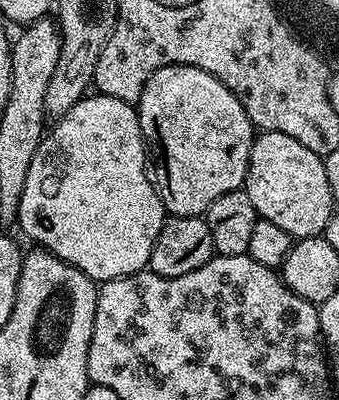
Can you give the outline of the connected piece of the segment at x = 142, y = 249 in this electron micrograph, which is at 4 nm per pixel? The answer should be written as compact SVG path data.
M85 95L66 115L55 122L56 125L47 130L40 139L40 146L34 151L34 159L30 159L30 171L26 171L26 183L22 187L22 199L18 214L18 226L39 248L48 250L58 259L78 267L91 281L103 283L113 281L126 275L148 269L150 251L154 251L154 239L158 239L158 231L162 231L166 220L166 210L160 201L160 195L153 178L150 176L150 153L144 144L139 112L122 99L114 99L103 95Z

